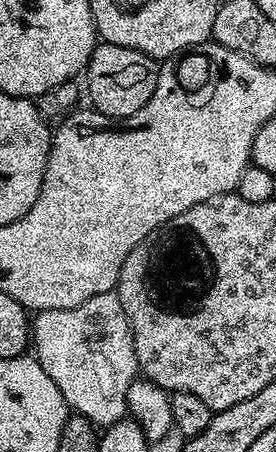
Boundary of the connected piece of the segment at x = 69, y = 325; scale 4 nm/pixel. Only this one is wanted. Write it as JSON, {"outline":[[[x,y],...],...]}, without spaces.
{"outline":[[[107,292],[73,308],[35,313],[30,324],[30,344],[42,370],[46,370],[50,378],[54,378],[54,386],[62,390],[62,398],[66,398],[69,409],[75,415],[85,416],[91,424],[104,430],[128,416],[128,395],[130,386],[138,378],[138,369],[134,338],[119,296]]]}

